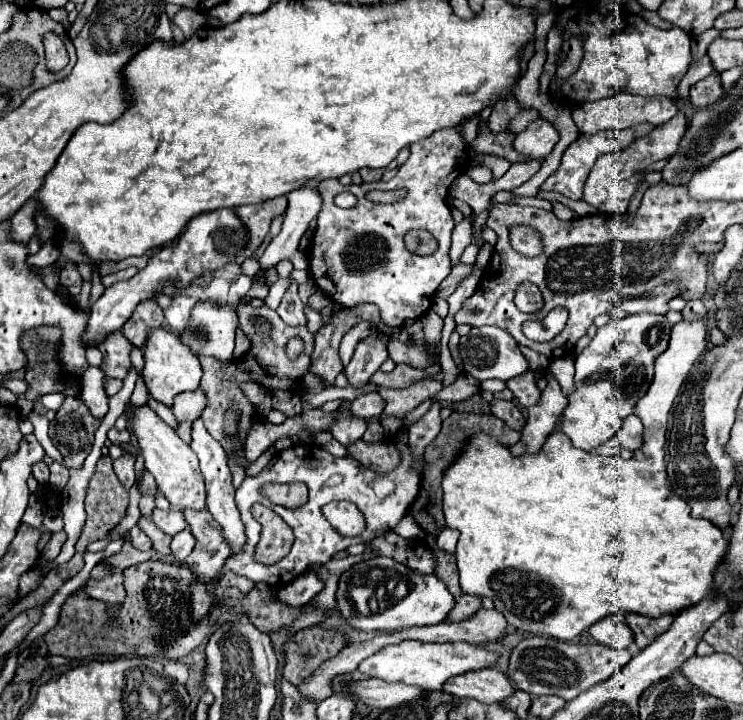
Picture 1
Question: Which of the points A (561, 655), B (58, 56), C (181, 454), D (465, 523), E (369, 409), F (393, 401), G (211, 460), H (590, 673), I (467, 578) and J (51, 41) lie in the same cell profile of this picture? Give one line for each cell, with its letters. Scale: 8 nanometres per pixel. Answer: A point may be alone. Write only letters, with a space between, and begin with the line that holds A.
A H
B J
C
D I
E
F
G

